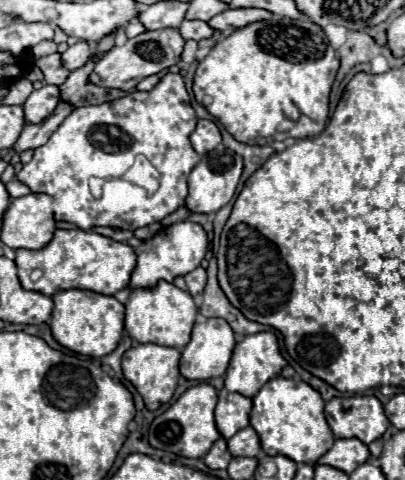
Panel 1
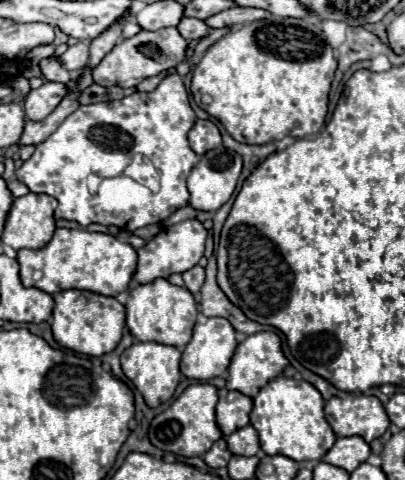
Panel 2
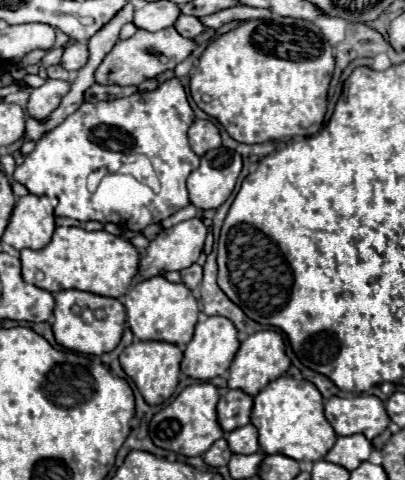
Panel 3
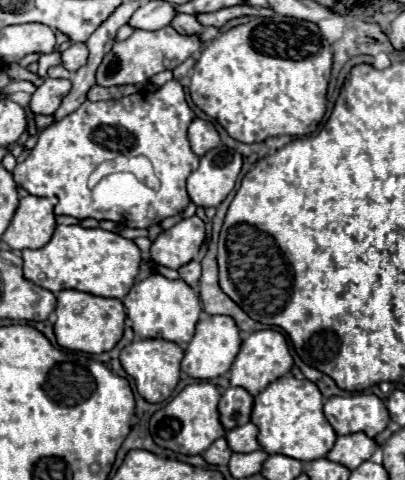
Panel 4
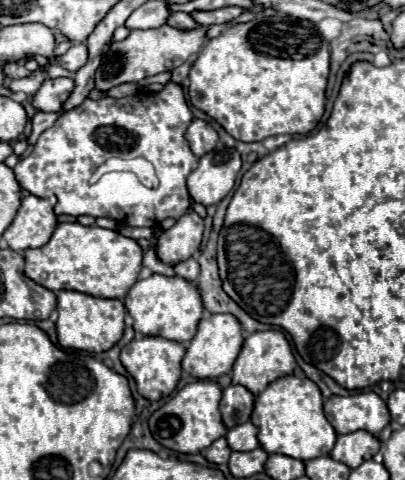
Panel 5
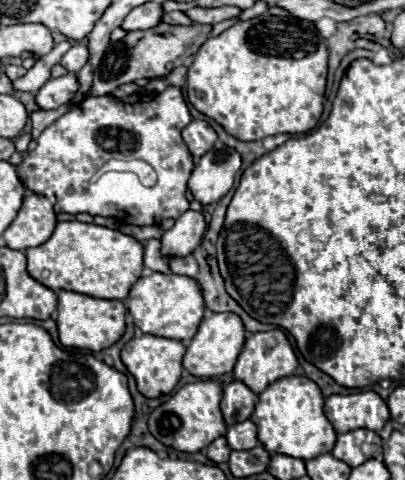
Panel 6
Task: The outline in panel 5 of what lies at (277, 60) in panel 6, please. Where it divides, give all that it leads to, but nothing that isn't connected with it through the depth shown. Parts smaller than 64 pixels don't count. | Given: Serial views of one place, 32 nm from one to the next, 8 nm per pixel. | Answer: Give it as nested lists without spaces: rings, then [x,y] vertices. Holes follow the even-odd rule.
[[[258,14],[254,20],[234,24],[218,38],[210,38],[190,68],[188,96],[192,106],[214,118],[230,136],[242,142],[260,142],[278,134],[308,134],[324,114],[324,92],[330,70],[330,44],[308,20],[284,14]]]

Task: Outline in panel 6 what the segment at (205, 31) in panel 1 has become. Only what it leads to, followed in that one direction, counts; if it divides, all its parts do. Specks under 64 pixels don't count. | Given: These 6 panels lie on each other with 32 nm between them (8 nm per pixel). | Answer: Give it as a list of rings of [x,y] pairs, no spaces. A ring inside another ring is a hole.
[[[166,12],[162,16],[162,20],[166,24],[176,24],[176,26],[188,26],[188,24],[192,24],[192,20],[184,12]]]

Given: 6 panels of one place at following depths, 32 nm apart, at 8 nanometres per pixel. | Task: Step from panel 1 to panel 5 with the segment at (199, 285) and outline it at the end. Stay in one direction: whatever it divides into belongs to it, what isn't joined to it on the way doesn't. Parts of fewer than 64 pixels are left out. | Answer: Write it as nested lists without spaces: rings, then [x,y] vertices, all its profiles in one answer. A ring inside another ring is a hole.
[[[188,258],[188,260],[180,262],[180,264],[174,264],[172,268],[174,268],[176,276],[182,276],[182,278],[192,280],[192,282],[194,282],[194,280],[198,278],[198,274],[200,274],[200,266],[198,266],[198,262],[196,262],[194,258]]]

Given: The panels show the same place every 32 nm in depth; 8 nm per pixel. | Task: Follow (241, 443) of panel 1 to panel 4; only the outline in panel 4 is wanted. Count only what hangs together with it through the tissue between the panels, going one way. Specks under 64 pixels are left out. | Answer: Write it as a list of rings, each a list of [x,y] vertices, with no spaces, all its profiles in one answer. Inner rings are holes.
[[[252,422],[226,432],[226,440],[228,440],[228,446],[232,448],[232,452],[254,452],[254,450],[258,450],[260,444],[258,444],[256,436],[258,436],[258,428]]]

